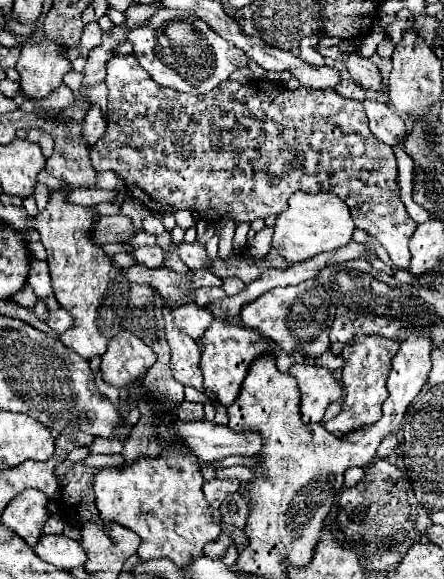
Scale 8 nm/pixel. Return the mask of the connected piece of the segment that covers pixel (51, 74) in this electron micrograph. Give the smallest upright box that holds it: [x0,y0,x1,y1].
[16,38,72,100]

